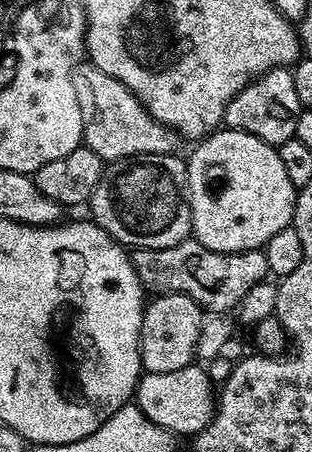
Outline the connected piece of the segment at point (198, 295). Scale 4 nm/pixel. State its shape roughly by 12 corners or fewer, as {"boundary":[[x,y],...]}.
{"boundary":[[190,236],[131,251],[149,295],[232,312],[269,277],[263,249],[214,252]]}

